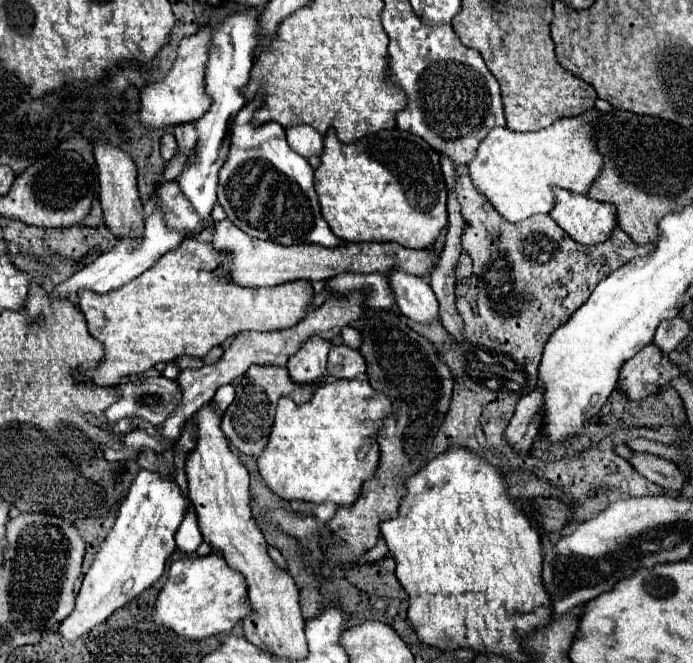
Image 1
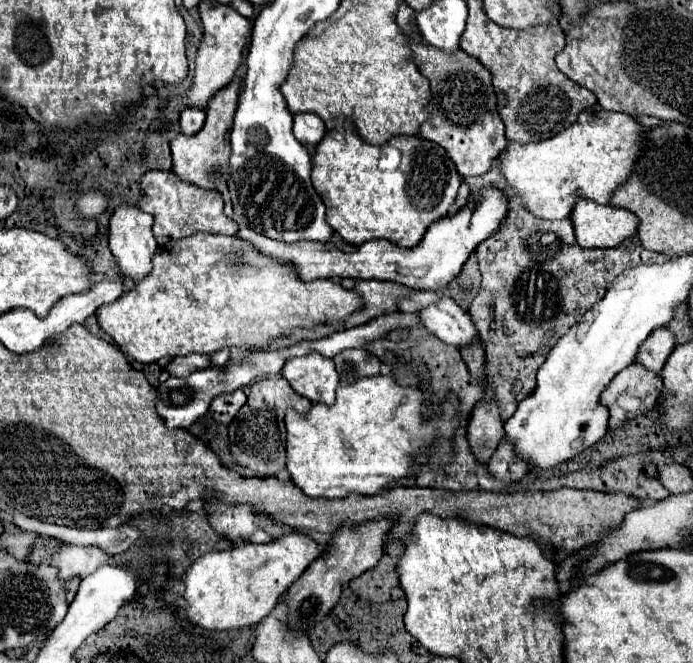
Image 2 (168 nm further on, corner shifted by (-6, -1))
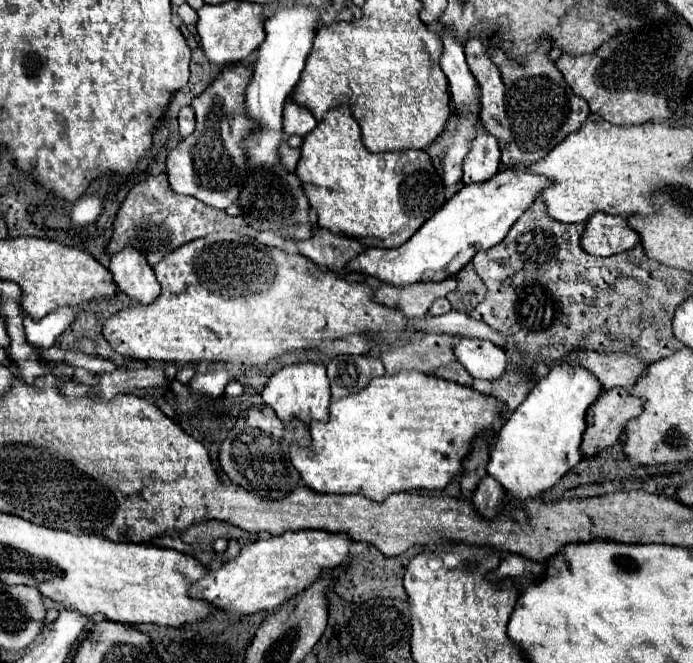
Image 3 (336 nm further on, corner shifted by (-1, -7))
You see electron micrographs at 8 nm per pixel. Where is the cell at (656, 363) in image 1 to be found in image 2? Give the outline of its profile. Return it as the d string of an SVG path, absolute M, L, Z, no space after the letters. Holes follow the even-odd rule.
M629 364L603 390L601 402L609 408L609 430L621 428L627 420L647 414L663 390L659 374L645 370L639 364Z

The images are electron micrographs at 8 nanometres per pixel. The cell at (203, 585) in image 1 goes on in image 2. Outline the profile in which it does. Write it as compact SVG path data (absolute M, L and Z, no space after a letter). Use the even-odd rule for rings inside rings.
M291 532L267 544L239 544L231 550L203 554L187 570L183 580L187 600L187 618L205 630L233 630L261 622L279 602L283 592L319 558L327 546L317 544L311 536Z

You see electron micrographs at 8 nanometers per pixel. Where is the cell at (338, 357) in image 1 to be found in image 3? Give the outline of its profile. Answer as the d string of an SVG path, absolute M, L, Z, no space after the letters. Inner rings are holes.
M336 356L328 362L328 378L334 398L358 394L372 378L384 376L384 366L372 356Z

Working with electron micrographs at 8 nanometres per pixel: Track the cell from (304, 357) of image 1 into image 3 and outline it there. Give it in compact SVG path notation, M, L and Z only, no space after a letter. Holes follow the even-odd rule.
M294 364L294 366L284 366L282 370L278 370L266 384L262 398L268 406L274 408L276 416L282 422L288 422L290 418L300 418L300 422L308 424L310 420L322 420L326 422L330 418L328 406L332 400L330 394L330 384L328 384L328 376L326 376L326 368L322 364Z

